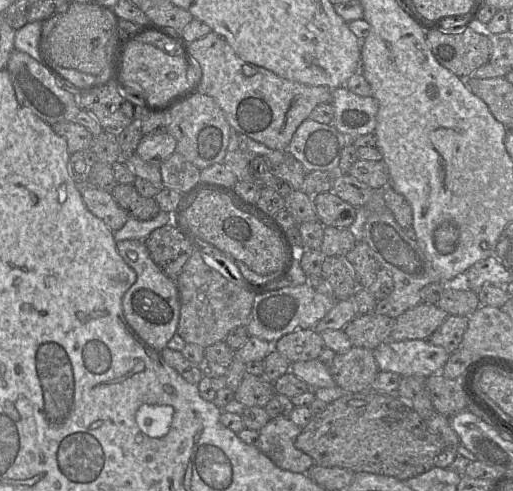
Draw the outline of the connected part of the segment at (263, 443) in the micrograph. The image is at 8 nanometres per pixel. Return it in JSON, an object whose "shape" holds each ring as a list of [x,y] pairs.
{"shape":[[[271,419],[258,431],[258,449],[277,467],[307,474],[315,465],[313,459],[295,447],[302,428],[288,419]]]}

